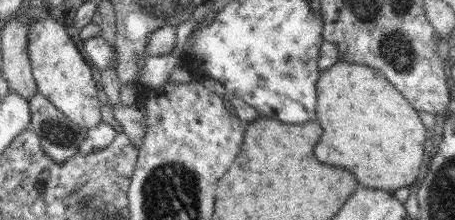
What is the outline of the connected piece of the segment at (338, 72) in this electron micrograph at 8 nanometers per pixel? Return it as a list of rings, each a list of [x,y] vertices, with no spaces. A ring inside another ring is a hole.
[[[337,62],[322,70],[317,81],[316,117],[323,127],[323,137],[315,145],[315,157],[321,163],[337,165],[351,171],[362,187],[394,192],[401,187],[412,187],[419,176],[425,157],[425,126],[419,119],[419,112],[377,70],[358,63]]]

